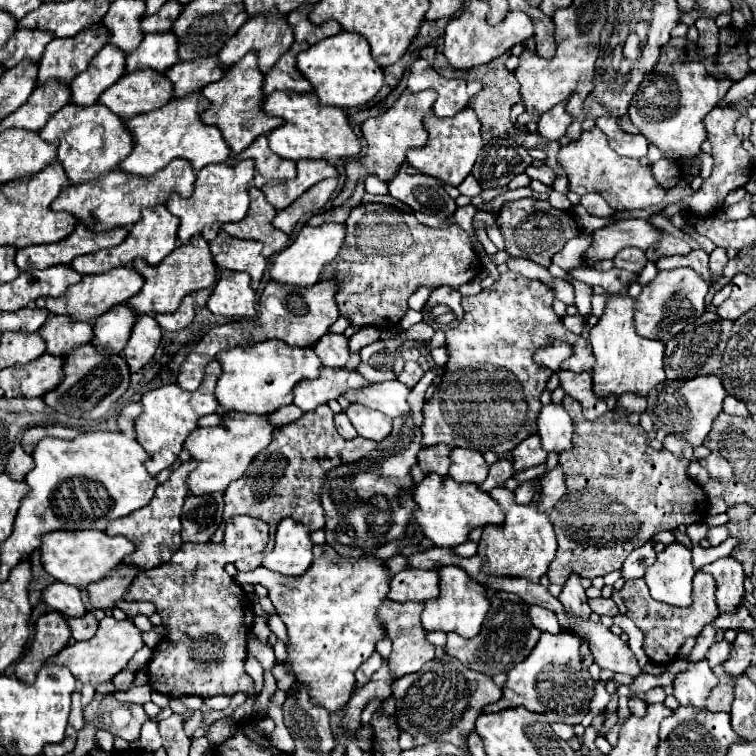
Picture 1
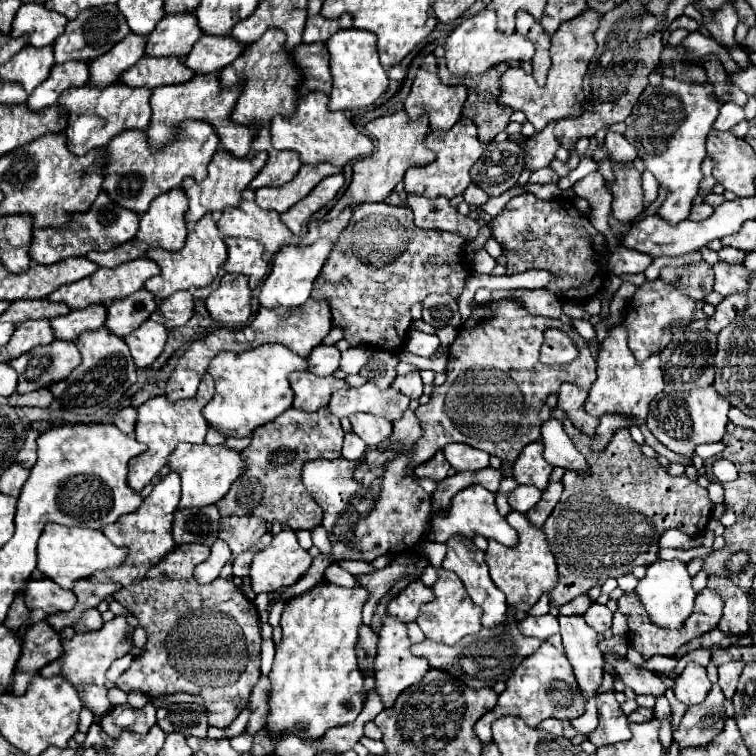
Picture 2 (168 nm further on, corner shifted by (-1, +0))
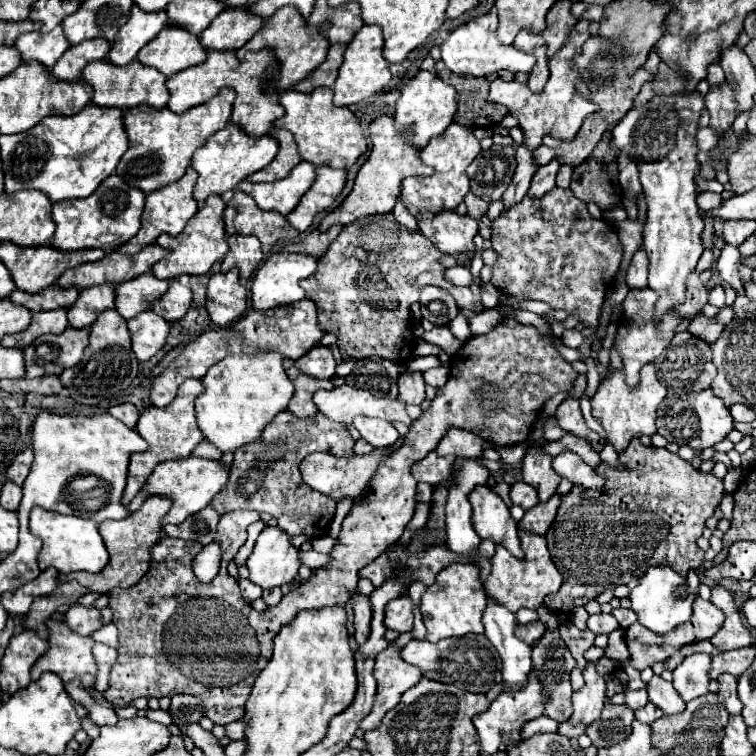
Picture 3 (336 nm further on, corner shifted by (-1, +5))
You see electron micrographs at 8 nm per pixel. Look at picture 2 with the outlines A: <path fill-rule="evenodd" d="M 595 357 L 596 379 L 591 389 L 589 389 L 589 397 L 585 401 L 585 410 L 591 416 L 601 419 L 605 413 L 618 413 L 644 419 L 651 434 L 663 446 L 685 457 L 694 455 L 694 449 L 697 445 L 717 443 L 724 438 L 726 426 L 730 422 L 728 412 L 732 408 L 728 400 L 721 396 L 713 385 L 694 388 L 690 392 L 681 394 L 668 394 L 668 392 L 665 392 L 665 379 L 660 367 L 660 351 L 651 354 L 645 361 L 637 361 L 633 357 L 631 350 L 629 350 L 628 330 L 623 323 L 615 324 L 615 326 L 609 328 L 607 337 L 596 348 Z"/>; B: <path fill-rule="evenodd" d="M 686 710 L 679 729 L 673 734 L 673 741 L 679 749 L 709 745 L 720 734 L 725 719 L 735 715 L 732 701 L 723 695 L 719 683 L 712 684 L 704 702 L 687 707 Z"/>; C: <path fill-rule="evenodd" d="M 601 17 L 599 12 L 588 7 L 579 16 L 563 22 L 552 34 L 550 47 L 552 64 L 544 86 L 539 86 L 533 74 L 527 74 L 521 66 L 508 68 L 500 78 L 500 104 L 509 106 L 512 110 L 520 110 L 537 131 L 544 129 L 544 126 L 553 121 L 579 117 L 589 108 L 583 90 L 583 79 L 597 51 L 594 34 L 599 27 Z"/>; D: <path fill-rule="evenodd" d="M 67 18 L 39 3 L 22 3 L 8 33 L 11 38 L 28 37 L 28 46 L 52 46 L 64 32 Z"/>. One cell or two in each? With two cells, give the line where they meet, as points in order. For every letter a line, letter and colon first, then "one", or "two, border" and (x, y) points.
A: two, border (663, 391), (649, 403), (645, 419)
B: one
C: one
D: one

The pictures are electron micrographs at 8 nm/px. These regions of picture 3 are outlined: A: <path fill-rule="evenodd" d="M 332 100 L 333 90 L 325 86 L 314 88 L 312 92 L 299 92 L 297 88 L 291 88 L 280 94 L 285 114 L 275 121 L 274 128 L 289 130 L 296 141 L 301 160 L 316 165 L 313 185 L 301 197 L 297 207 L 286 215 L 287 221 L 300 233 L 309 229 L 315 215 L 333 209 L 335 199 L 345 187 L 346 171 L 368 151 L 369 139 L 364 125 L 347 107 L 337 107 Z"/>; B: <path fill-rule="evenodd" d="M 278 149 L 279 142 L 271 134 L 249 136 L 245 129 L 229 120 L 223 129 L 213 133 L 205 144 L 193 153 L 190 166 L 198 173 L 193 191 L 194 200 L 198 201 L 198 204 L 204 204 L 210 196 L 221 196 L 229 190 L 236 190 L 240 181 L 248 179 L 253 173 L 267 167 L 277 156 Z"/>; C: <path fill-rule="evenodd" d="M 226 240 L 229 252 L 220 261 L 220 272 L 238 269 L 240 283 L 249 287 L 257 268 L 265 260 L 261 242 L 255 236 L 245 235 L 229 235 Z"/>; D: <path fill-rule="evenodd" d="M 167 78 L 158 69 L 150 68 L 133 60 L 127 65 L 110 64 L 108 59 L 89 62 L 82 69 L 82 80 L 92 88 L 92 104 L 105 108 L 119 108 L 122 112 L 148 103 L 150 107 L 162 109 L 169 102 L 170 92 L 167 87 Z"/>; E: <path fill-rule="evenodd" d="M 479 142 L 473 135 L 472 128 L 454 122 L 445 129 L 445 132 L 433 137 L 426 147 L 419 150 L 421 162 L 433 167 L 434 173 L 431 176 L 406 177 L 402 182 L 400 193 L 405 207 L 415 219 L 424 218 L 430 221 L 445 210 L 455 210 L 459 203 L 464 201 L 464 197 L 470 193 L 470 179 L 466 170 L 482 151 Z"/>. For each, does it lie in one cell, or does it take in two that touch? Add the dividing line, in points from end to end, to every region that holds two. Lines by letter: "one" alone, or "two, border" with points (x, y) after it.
A: two, border (316, 166), (333, 166), (346, 170)
B: one
C: one
D: one
E: one

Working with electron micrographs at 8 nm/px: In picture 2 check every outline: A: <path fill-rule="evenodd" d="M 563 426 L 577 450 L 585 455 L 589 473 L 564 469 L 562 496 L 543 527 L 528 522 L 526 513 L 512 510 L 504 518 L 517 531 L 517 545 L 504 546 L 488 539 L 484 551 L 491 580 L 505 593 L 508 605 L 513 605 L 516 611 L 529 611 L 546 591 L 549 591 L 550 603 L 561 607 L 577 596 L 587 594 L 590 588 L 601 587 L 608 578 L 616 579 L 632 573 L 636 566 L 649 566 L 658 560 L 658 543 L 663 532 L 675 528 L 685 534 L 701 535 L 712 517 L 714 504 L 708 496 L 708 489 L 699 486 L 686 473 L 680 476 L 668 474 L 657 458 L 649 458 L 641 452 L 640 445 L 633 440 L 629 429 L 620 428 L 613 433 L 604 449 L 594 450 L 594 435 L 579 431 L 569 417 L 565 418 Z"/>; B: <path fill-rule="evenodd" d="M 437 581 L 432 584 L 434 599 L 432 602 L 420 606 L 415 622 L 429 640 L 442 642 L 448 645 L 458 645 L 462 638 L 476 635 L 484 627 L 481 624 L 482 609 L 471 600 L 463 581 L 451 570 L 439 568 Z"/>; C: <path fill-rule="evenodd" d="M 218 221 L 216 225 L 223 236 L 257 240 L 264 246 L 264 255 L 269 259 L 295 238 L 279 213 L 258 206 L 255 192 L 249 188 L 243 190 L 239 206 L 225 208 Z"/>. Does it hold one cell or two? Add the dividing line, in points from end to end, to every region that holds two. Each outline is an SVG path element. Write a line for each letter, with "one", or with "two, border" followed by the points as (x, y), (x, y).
A: two, border (542, 527), (556, 562), (557, 579), (550, 591)
B: one
C: one

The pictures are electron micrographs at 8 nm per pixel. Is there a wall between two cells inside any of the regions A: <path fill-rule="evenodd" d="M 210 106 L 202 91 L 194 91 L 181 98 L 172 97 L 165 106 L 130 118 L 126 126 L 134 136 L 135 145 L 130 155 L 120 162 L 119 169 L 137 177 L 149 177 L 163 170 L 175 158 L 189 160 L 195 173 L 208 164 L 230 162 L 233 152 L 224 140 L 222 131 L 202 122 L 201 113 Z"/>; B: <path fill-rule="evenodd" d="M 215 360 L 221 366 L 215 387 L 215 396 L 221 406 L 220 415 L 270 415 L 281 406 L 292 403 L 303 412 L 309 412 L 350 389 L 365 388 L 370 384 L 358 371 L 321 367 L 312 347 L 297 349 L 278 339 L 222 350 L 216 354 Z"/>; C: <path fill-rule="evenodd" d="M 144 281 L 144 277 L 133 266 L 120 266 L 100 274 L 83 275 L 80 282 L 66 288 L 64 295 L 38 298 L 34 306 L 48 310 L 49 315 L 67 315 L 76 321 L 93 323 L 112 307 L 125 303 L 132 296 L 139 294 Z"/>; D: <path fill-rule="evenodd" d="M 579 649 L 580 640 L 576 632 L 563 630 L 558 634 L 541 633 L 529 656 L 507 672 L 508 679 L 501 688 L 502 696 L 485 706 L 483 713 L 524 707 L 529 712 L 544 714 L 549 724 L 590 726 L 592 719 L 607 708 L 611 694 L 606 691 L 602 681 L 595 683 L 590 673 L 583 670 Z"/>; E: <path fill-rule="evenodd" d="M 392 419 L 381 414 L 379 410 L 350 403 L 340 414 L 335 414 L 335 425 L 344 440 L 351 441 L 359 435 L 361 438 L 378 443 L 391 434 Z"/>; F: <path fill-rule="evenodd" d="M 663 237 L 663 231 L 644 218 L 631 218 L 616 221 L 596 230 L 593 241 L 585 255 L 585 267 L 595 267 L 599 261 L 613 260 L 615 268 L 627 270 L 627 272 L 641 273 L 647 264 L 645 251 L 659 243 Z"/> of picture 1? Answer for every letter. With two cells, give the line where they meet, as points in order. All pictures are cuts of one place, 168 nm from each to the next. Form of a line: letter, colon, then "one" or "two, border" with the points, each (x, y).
A: one
B: two, border (321, 367), (315, 377), (303, 378), (291, 390), (293, 402)
C: one
D: two, border (595, 683), (593, 696), (589, 700), (587, 712), (581, 723)
E: two, border (344, 410), (351, 425), (359, 434)
F: two, border (644, 251), (639, 247), (627, 246), (613, 259)

